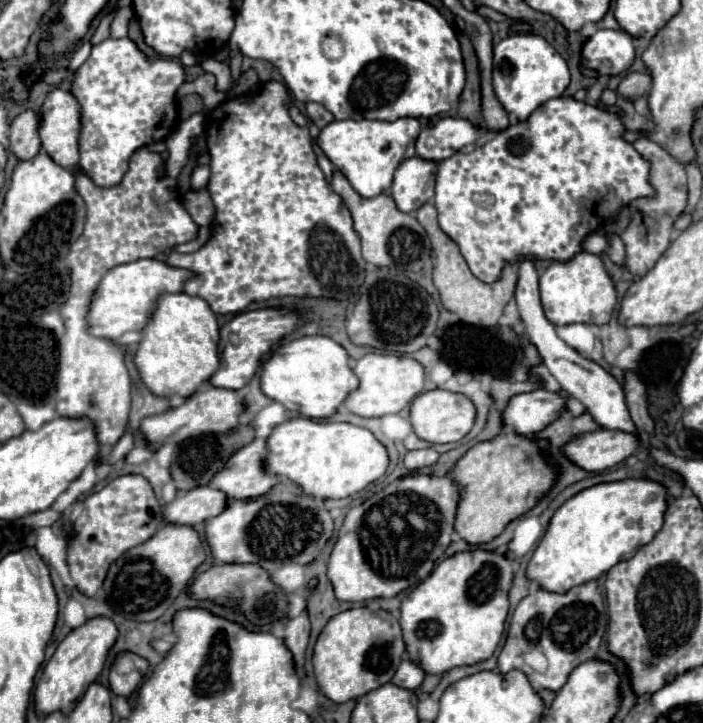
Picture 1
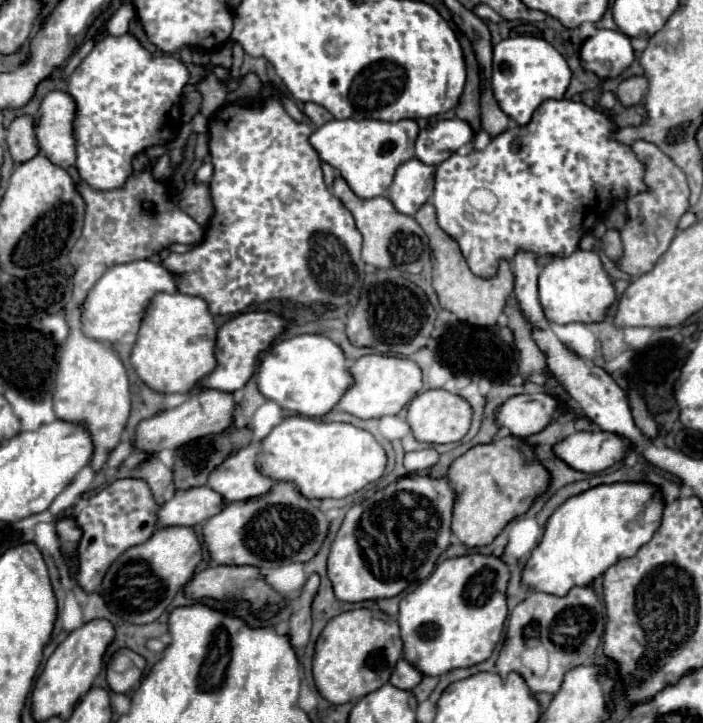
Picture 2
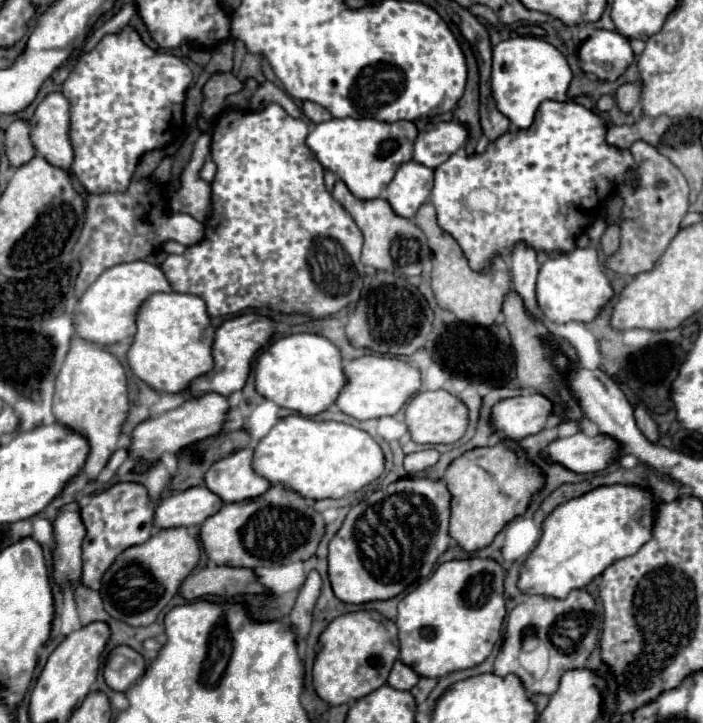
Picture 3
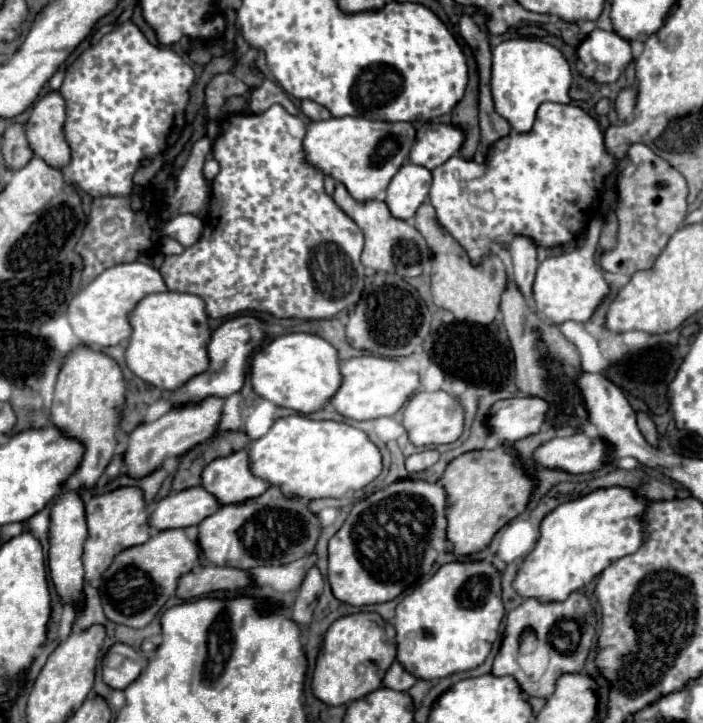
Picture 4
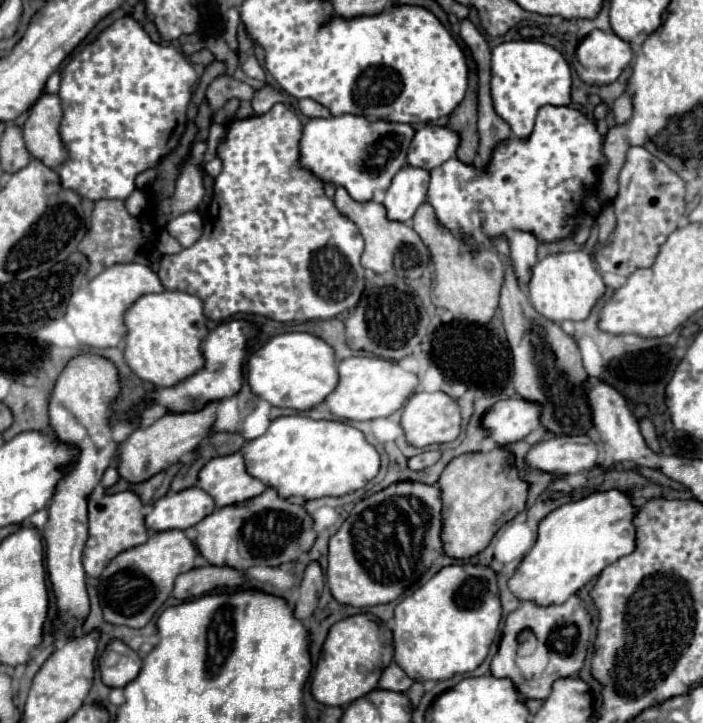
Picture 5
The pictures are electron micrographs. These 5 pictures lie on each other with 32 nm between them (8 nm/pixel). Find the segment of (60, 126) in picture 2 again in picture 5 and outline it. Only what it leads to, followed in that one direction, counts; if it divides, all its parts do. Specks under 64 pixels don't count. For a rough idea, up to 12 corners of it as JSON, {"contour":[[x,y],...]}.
{"contour":[[60,98],[32,104],[22,136],[30,156],[52,170],[66,160],[58,134]]}

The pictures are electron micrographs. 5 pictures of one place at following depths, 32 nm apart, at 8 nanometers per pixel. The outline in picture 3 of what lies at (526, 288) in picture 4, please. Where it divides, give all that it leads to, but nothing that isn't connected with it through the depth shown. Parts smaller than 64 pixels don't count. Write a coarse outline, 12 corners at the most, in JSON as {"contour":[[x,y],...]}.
{"contour":[[524,242],[512,248],[512,288],[538,314],[536,250]]}

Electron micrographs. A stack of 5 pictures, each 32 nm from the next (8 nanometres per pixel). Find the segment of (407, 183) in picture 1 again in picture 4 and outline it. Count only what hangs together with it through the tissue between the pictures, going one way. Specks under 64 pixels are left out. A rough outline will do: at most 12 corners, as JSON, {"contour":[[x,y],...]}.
{"contour":[[404,164],[386,190],[398,220],[412,220],[428,200],[432,174]]}

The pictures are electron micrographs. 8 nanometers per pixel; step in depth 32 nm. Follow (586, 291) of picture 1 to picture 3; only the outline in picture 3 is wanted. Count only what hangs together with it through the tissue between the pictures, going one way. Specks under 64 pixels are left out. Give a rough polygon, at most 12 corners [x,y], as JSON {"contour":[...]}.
{"contour":[[602,218],[590,244],[548,258],[538,272],[540,314],[592,322],[612,298],[598,262]]}

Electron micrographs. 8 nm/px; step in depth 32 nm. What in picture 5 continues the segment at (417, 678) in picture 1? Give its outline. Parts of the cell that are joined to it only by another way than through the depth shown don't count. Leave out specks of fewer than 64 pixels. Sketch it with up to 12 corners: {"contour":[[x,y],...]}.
{"contour":[[392,662],[378,688],[406,692],[414,682]]}

